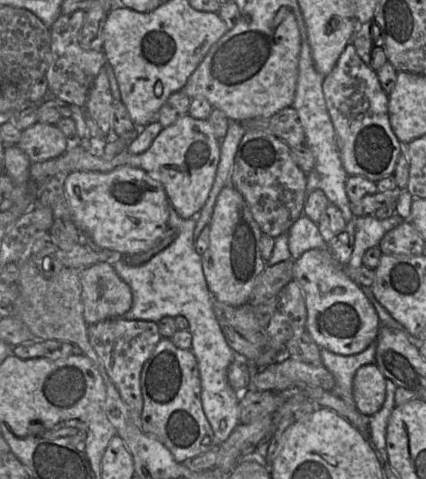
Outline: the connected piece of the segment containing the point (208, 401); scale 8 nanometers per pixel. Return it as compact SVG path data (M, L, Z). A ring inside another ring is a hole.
M171 205L169 213L169 226L176 229L178 235L168 247L141 266L131 267L123 260L113 264L116 273L130 287L133 295L131 309L119 318L156 323L164 317L183 316L188 320L188 331L192 335L191 351L199 368L202 408L214 435L222 434L227 427L225 420L219 420L223 412L220 407L229 411L239 408L241 393L233 390L227 379L228 367L237 355L228 345L213 310L213 294L207 286L202 257L196 252L193 240L196 220L182 219Z

